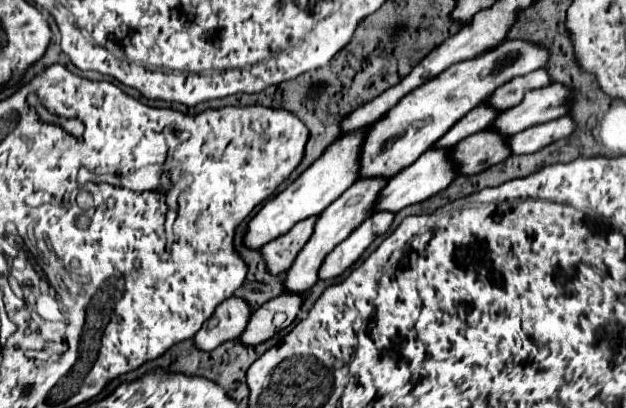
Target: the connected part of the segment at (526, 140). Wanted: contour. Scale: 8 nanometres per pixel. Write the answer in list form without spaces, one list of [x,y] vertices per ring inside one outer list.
[[[558,117],[534,127],[528,127],[526,131],[520,131],[518,135],[508,137],[508,145],[512,155],[528,155],[528,153],[536,153],[540,149],[544,149],[546,145],[554,143],[556,139],[568,137],[574,131],[576,123],[570,117]]]

